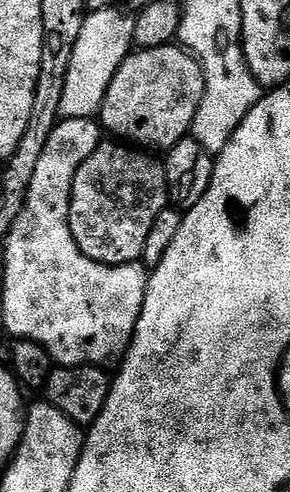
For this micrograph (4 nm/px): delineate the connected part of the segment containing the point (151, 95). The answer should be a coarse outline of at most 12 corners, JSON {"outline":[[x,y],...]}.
{"outline":[[181,45],[135,49],[108,84],[101,125],[169,151],[205,87]]}

